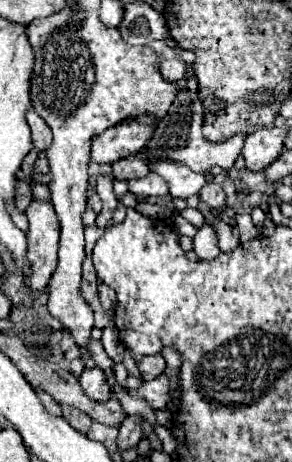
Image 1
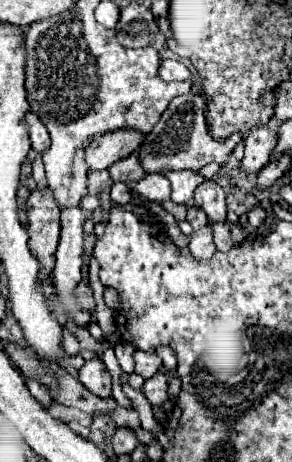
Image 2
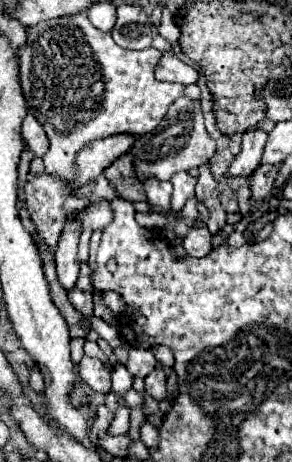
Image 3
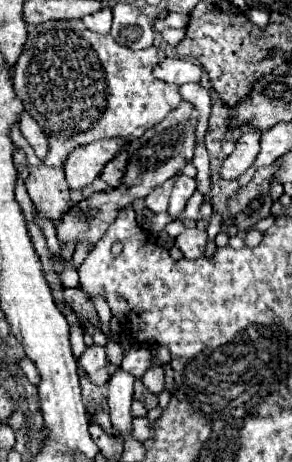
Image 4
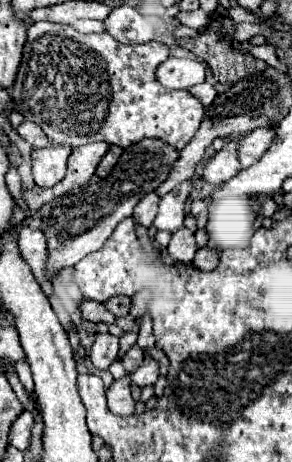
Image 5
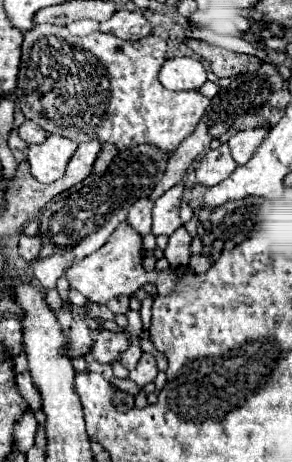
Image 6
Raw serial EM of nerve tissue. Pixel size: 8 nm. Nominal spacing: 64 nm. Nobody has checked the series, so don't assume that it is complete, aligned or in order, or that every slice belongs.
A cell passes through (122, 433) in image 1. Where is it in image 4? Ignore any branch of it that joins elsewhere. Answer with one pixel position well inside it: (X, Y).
(111, 449)

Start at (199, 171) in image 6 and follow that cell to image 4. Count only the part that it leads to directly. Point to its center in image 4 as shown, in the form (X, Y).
(246, 148)

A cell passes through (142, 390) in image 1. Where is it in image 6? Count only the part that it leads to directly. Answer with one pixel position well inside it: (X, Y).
(146, 372)

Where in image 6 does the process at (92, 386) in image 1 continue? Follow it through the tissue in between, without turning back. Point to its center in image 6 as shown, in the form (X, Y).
(110, 346)

